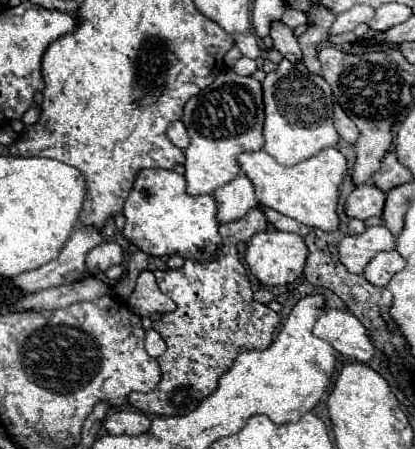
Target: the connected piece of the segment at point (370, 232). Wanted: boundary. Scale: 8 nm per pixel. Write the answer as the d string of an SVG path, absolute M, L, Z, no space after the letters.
M377 225L377 227L369 227L365 233L361 235L345 235L339 243L339 259L341 263L351 271L351 273L363 273L365 265L381 251L391 251L395 249L395 235L383 227L383 225Z

